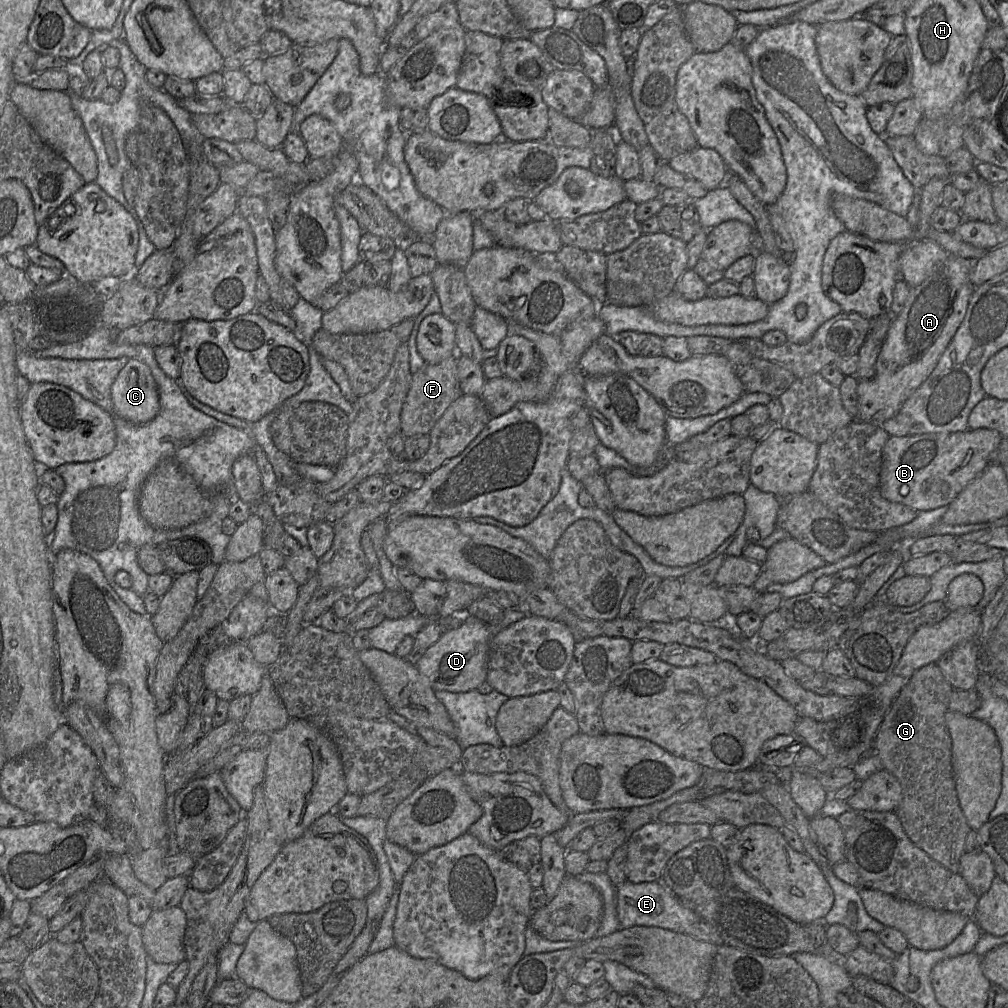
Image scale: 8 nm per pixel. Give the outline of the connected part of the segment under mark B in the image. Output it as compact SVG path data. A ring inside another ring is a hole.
M991 429L890 436L882 450L879 489L882 497L917 512L949 506L991 464L1003 437Z

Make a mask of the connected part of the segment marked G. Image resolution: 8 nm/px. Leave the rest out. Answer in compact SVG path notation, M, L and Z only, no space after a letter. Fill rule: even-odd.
M938 663L922 667L900 691L887 712L874 740L873 751L881 758L883 768L894 775L902 787L902 800L896 814L909 839L933 860L959 874L960 860L966 852L969 827L961 810L952 767L952 740L945 722L952 686L943 676Z

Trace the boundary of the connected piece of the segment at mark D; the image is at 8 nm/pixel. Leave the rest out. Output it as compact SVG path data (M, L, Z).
M469 615L459 626L445 631L415 665L434 691L476 690L487 678L490 642L494 633L482 620Z

